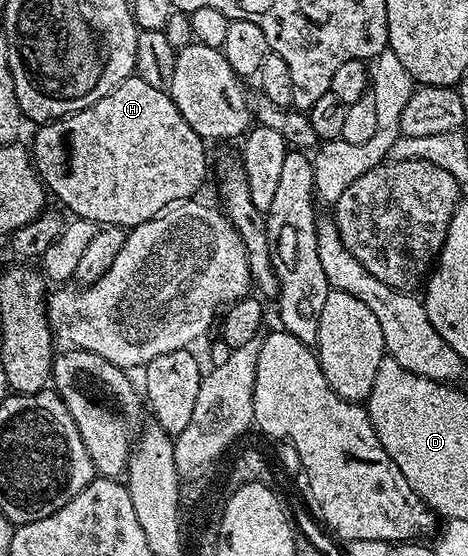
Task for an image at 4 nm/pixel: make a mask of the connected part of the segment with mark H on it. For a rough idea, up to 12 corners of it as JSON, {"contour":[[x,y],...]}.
{"contour":[[135,77],[37,131],[75,218],[131,229],[210,171],[164,87]]}

